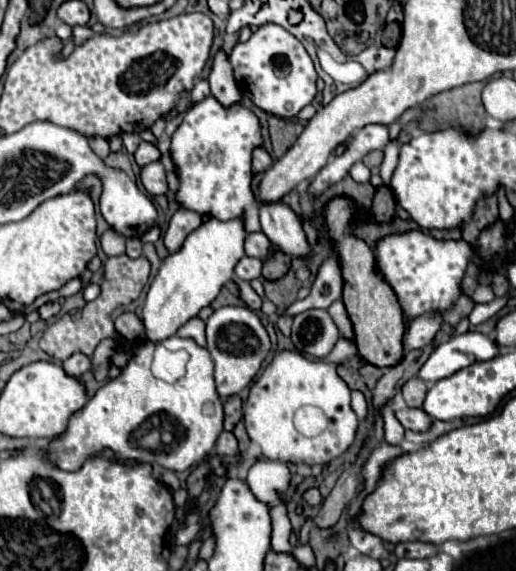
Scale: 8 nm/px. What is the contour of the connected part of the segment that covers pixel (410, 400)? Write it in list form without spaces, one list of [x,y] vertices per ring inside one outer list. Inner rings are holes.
[[[411,378],[411,380],[407,380],[407,382],[403,384],[403,388],[401,388],[401,394],[403,394],[405,402],[407,402],[411,408],[419,408],[419,406],[423,404],[425,392],[427,392],[425,382],[419,380],[419,378]]]

